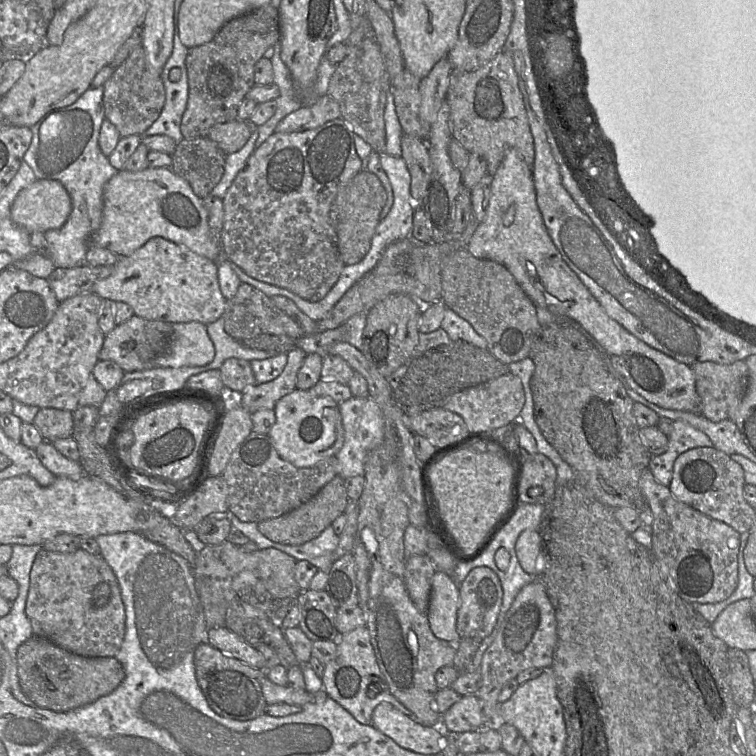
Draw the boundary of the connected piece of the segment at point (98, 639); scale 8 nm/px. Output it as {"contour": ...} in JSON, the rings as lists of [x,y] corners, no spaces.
{"contour":[[[79,548],[74,552],[41,549],[30,572],[26,615],[34,635],[45,637],[74,654],[85,657],[115,657],[125,636],[125,606],[117,578],[101,555],[94,556]]]}

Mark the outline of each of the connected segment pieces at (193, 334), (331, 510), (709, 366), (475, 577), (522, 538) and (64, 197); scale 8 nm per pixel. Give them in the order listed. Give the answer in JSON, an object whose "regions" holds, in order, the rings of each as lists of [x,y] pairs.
{"regions":[[[[199,322],[172,323],[172,334],[164,351],[153,360],[152,367],[204,366],[215,356],[206,325]]],[[[337,475],[312,499],[295,510],[277,518],[258,522],[258,529],[273,542],[292,546],[302,545],[318,537],[337,517],[343,514],[349,501],[345,479]]],[[[744,360],[732,364],[697,362],[689,365],[693,369],[696,391],[700,397],[700,413],[712,422],[730,419],[741,403],[749,382],[749,370]]],[[[488,567],[472,569],[459,585],[459,596],[456,628],[460,638],[483,640],[493,631],[502,605],[503,590],[498,576]]],[[[537,530],[523,531],[516,541],[515,549],[522,569],[532,576],[540,576],[544,571],[544,556]]],[[[35,180],[15,197],[10,216],[13,223],[28,233],[58,229],[71,213],[71,199],[56,180]]]]}

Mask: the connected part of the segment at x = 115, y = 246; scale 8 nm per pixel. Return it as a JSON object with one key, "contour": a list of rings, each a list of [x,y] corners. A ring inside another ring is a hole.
{"contour":[[[146,168],[138,172],[130,172],[126,169],[118,171],[105,185],[103,188],[103,212],[100,227],[92,234],[90,238],[90,246],[97,246],[101,248],[106,248],[113,252],[118,257],[129,256],[134,253],[137,249],[143,246],[149,239],[153,237],[162,237],[177,245],[185,246],[189,250],[195,252],[196,254],[208,258],[212,261],[216,261],[220,254],[220,242],[215,240],[212,235],[208,221],[207,212],[203,206],[203,201],[197,197],[190,185],[181,177],[176,175],[170,168]]]}

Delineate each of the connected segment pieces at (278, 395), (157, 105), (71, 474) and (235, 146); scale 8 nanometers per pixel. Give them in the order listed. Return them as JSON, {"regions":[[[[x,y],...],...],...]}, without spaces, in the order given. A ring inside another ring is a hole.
{"regions":[[[[297,347],[289,351],[282,373],[272,381],[246,387],[237,398],[238,404],[250,414],[261,409],[274,409],[282,397],[296,389],[297,374],[306,355]]],[[[140,45],[115,68],[111,77],[104,83],[105,118],[116,126],[121,137],[143,136],[159,117],[166,98],[161,73],[151,65],[143,46]]],[[[43,440],[35,452],[42,464],[56,477],[78,480],[85,475],[79,461],[65,457],[47,440]]],[[[235,120],[214,125],[210,128],[207,138],[214,141],[227,156],[243,148],[254,128],[257,127],[248,121]]]]}

